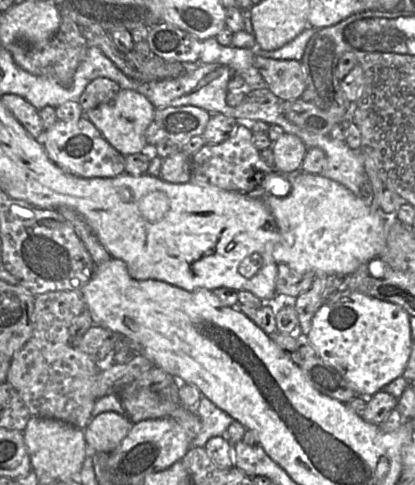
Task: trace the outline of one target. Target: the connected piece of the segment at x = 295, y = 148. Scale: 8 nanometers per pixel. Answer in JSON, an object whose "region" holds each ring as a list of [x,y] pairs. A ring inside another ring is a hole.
{"region":[[[284,133],[273,142],[274,167],[281,174],[295,174],[301,171],[306,151],[304,142],[294,134]]]}

